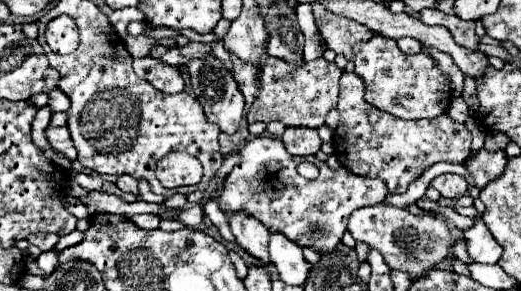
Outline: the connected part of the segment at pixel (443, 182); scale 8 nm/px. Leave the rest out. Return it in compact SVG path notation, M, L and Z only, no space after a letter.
M445 173L445 175L435 177L431 181L431 187L435 187L441 193L441 197L449 197L449 199L455 199L455 197L461 197L467 193L465 177L455 175L455 173Z

